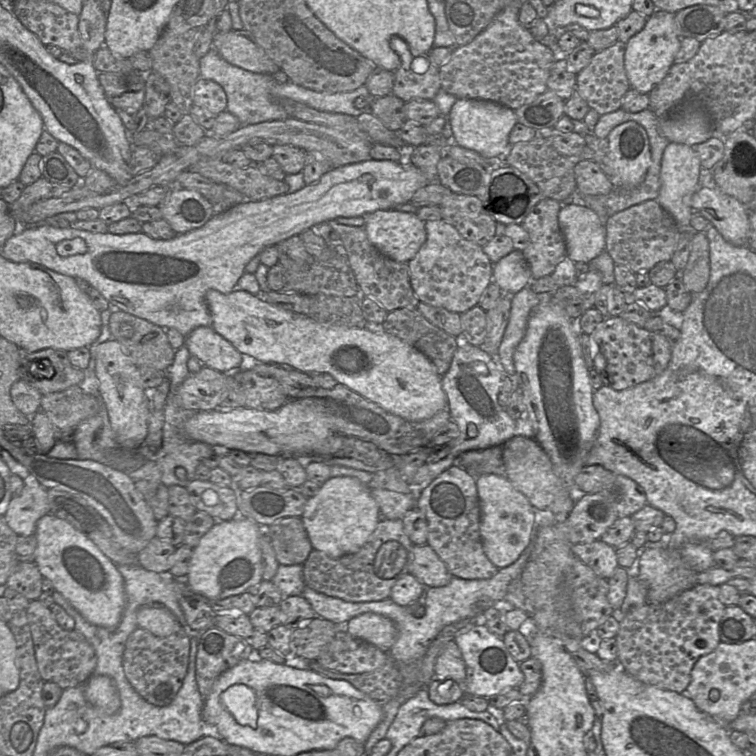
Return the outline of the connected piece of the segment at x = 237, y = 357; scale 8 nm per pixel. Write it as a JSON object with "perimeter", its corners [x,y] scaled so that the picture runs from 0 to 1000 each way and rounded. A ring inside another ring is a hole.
{"perimeter":[[[265,431],[245,447],[245,458],[253,471],[291,492],[303,489],[331,489],[335,481],[345,480],[324,474],[303,451],[288,442],[282,433]]]}

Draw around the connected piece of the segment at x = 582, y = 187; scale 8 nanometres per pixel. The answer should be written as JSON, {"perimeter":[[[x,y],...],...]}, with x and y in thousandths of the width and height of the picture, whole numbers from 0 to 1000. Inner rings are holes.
{"perimeter":[[[769,212],[759,220],[762,253],[770,258],[802,258],[813,250],[807,235],[784,212]]]}

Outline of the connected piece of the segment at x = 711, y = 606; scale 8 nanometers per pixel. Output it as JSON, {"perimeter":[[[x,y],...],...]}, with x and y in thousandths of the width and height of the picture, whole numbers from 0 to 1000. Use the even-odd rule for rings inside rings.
{"perimeter":[[[925,772],[873,798],[836,804],[819,823],[815,840],[817,876],[827,889],[854,905],[902,917],[914,902],[914,889],[927,868],[947,858],[952,847],[952,821],[959,800],[952,795],[952,776]]]}

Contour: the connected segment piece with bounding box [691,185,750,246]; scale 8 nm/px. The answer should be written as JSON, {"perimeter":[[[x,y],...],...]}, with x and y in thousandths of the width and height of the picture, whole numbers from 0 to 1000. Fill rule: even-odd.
{"perimeter":[[[942,245],[923,249],[914,274],[935,288],[959,317],[972,325],[989,325],[991,279],[978,265]]]}

